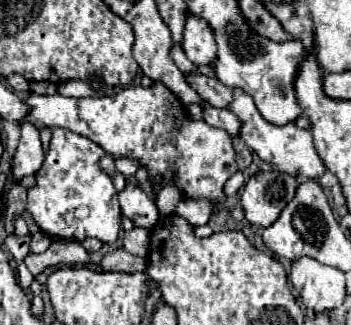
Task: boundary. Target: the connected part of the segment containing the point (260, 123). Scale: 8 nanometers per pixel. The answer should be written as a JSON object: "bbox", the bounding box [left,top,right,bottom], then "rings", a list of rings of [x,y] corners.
{"bbox":[228,89,326,179],"rings":[[[232,89],[232,91],[234,91],[234,99],[228,105],[228,109],[242,123],[240,137],[244,139],[244,143],[248,145],[248,149],[252,153],[256,153],[262,161],[270,163],[276,171],[290,173],[294,177],[308,177],[308,179],[322,177],[326,167],[324,167],[324,163],[320,161],[320,157],[316,153],[316,147],[314,147],[314,141],[312,141],[312,133],[308,129],[300,129],[294,123],[282,125],[282,127],[272,125],[258,113],[258,109],[256,109],[256,105],[254,105],[254,101],[252,101],[252,97],[248,93],[244,93],[242,89]]]}

